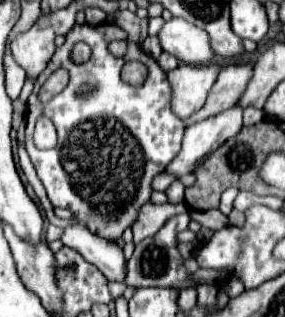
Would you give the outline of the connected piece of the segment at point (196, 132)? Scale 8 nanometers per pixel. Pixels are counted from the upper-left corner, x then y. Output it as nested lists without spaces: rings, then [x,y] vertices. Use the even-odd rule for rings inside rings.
[[[233,107],[217,117],[187,127],[183,135],[183,147],[169,163],[169,167],[165,167],[165,173],[173,175],[175,179],[193,173],[195,167],[203,159],[207,159],[207,155],[211,155],[213,151],[217,151],[217,147],[221,147],[221,143],[225,143],[225,139],[231,139],[233,135],[237,135],[237,131],[241,131],[241,117],[243,111],[239,107]]]

